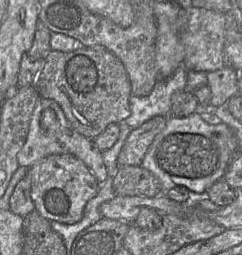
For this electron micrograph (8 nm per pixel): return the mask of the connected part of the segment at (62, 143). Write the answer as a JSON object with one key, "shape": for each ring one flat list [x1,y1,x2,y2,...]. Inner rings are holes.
{"shape":[[40,97,30,118,26,142,18,153,18,163,20,166,29,168,41,158,57,154,70,154,83,161,95,174,100,183,104,182,109,176,103,160,103,151,96,146,93,139,80,134,71,126,62,108,55,100],[47,108,51,108,55,111,57,123,48,131,43,132,40,126,40,118,42,112]]}

